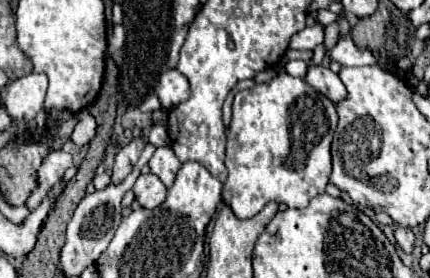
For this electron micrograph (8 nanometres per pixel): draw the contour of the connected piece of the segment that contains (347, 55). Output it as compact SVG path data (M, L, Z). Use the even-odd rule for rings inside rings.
M351 37L339 41L331 49L331 59L339 61L341 65L379 65L385 69L385 65L381 65L369 51L359 51L359 47L355 47Z

